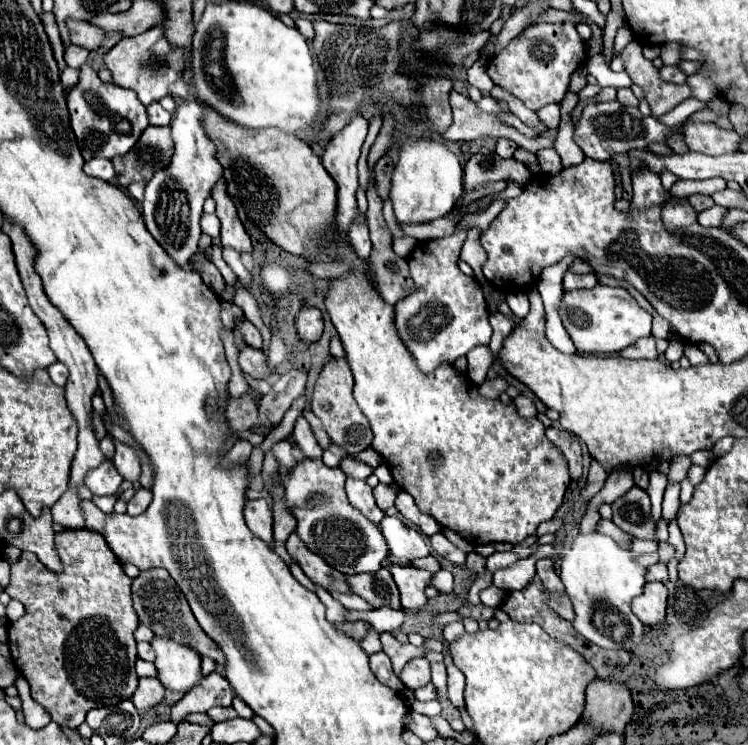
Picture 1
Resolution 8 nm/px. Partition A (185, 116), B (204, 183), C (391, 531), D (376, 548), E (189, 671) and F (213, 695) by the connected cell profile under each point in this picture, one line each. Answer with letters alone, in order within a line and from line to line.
A B
C
D
E
F

